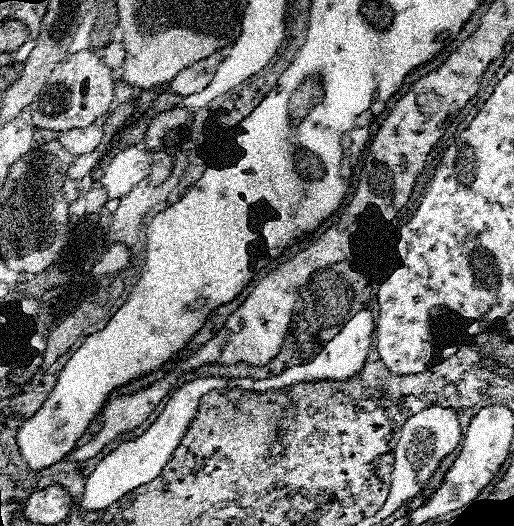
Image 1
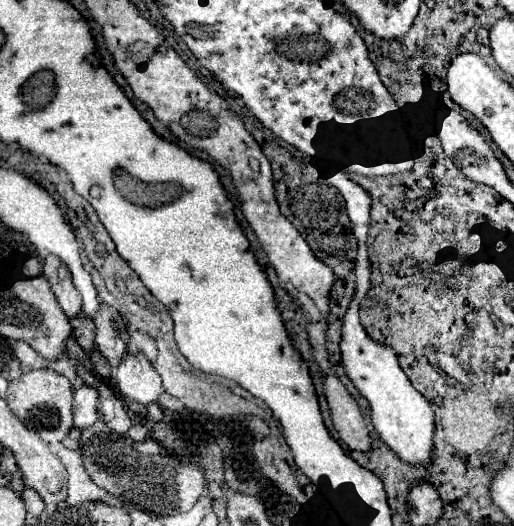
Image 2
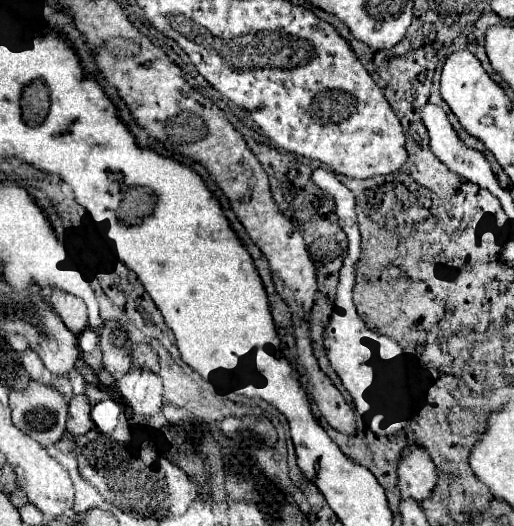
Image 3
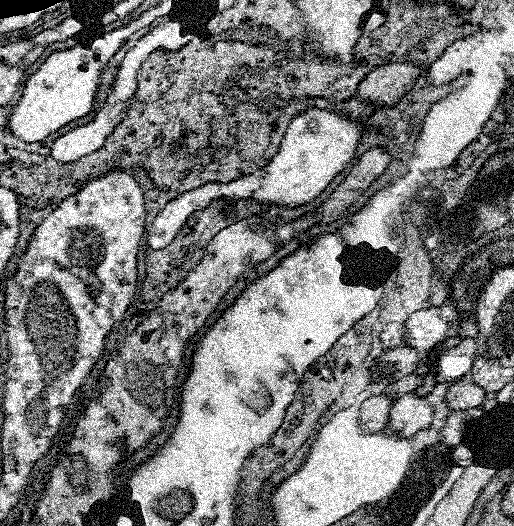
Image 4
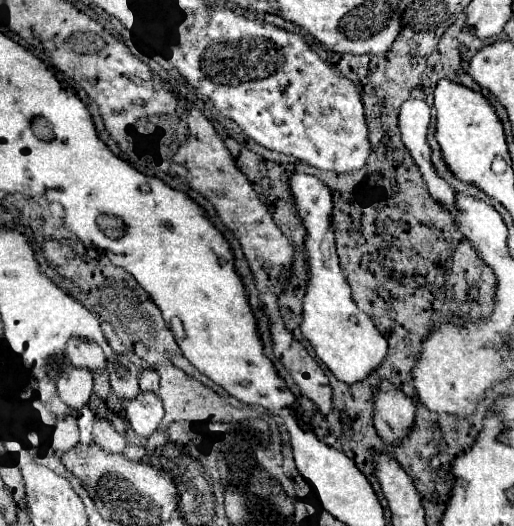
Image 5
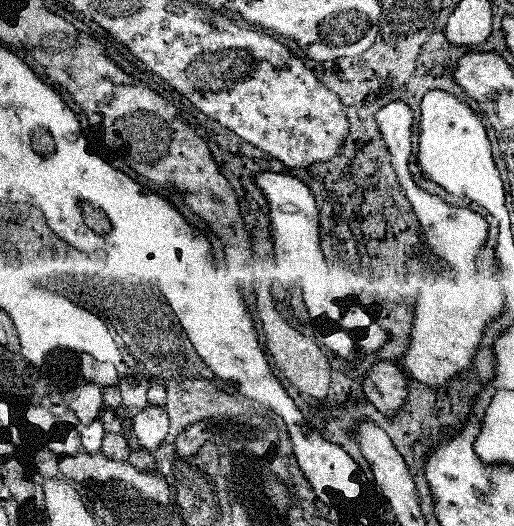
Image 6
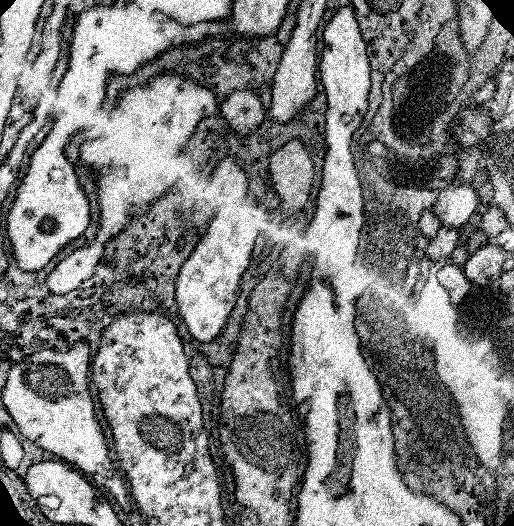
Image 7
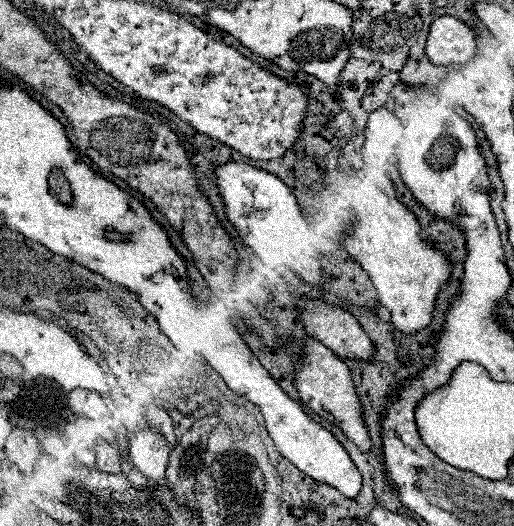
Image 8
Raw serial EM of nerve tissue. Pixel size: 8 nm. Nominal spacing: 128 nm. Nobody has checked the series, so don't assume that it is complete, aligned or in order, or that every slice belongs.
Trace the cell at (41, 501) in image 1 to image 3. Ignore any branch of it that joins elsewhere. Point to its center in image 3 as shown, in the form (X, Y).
(417, 475)

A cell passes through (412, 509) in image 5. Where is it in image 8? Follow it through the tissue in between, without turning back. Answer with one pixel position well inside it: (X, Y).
(325, 384)

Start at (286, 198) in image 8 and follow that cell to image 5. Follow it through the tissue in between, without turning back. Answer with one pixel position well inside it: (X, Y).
(344, 337)

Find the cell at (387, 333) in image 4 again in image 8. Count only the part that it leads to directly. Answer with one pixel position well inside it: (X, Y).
(158, 419)

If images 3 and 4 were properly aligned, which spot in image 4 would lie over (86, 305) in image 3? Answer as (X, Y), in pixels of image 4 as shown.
(345, 412)

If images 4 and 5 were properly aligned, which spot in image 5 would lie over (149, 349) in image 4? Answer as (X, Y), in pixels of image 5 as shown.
(205, 144)

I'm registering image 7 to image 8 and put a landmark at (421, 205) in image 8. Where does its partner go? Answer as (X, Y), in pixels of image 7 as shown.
(110, 198)

